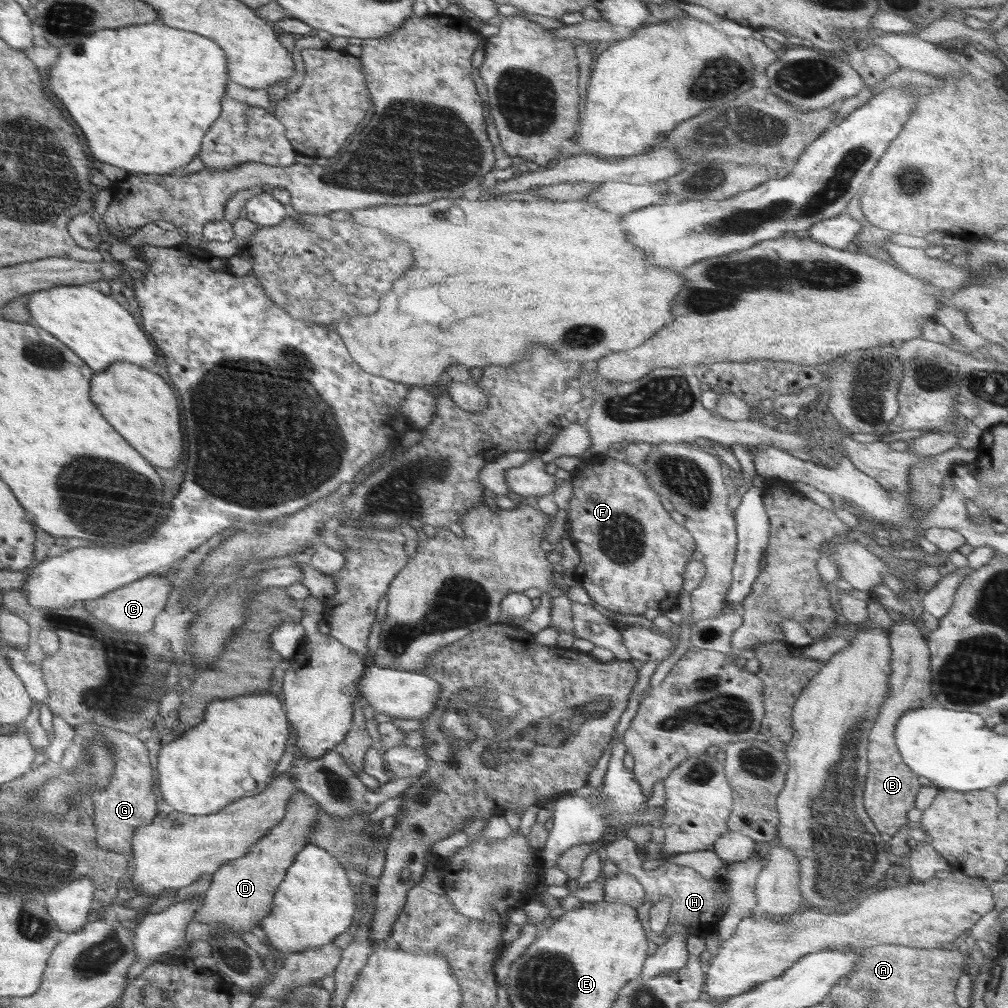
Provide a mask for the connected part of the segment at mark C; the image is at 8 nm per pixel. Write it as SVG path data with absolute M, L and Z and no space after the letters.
M157 573L122 586L121 589L114 590L113 593L108 593L98 600L83 602L83 605L86 612L90 612L94 618L105 622L117 631L126 632L126 634L142 634L153 630L154 618L164 611L170 592L172 592L170 580L164 573Z

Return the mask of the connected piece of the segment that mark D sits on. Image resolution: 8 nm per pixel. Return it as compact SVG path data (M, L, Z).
M300 790L293 794L287 802L286 814L278 825L273 826L262 838L259 838L258 842L249 848L248 854L244 854L242 858L224 863L220 869L213 873L212 882L204 892L203 903L193 914L193 921L210 922L210 924L218 924L220 926L226 925L240 932L250 931L254 926L260 927L261 920L266 918L270 912L274 893L284 880L286 871L294 862L296 856L307 845L307 840L316 826L319 809L320 806L317 804L317 801L304 791Z

